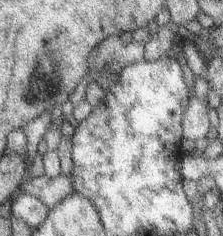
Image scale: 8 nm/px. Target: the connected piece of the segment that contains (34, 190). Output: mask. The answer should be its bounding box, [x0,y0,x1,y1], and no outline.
[18,174,72,208]

